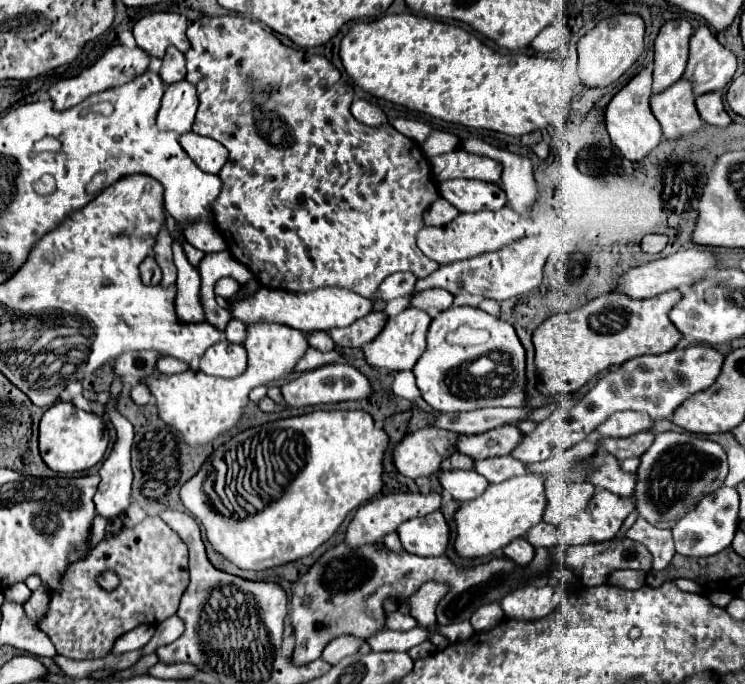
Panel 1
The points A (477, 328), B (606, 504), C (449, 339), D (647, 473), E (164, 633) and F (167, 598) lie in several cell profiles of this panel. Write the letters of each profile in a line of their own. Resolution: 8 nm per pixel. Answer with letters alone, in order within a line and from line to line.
A C
B
D
E
F

